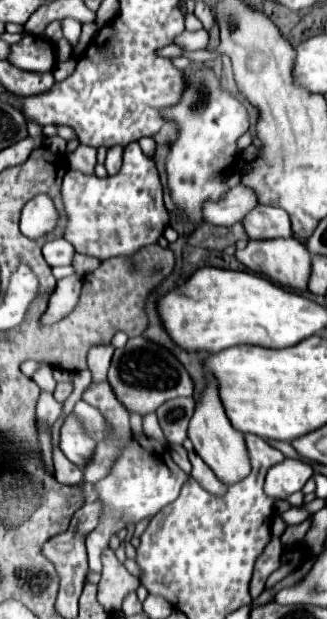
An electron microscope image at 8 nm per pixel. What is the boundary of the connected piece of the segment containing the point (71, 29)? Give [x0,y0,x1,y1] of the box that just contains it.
[63,19,81,45]

